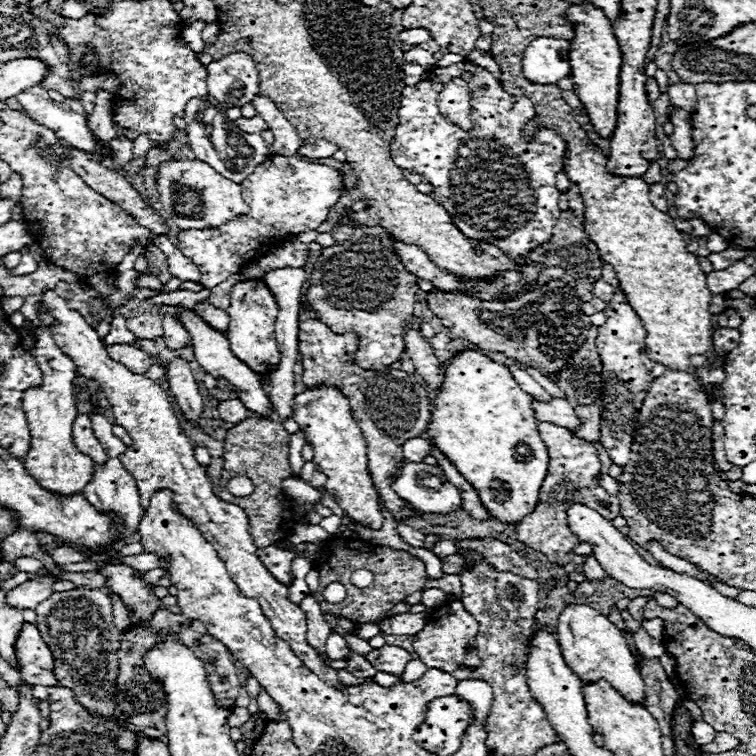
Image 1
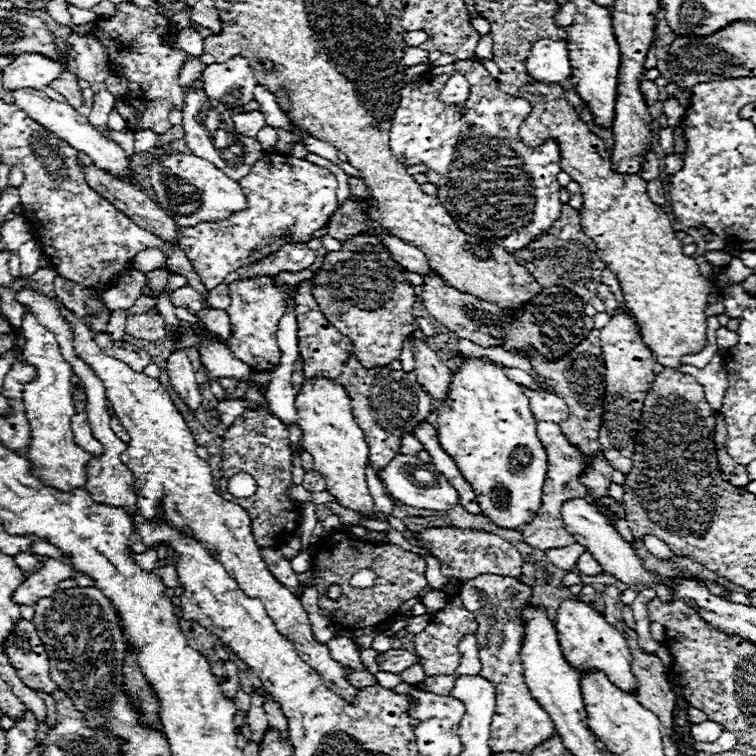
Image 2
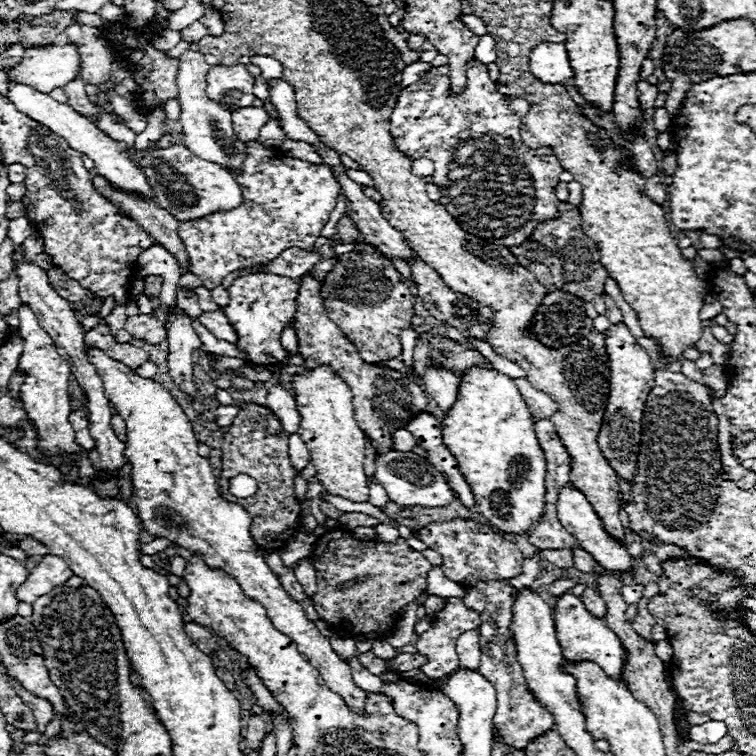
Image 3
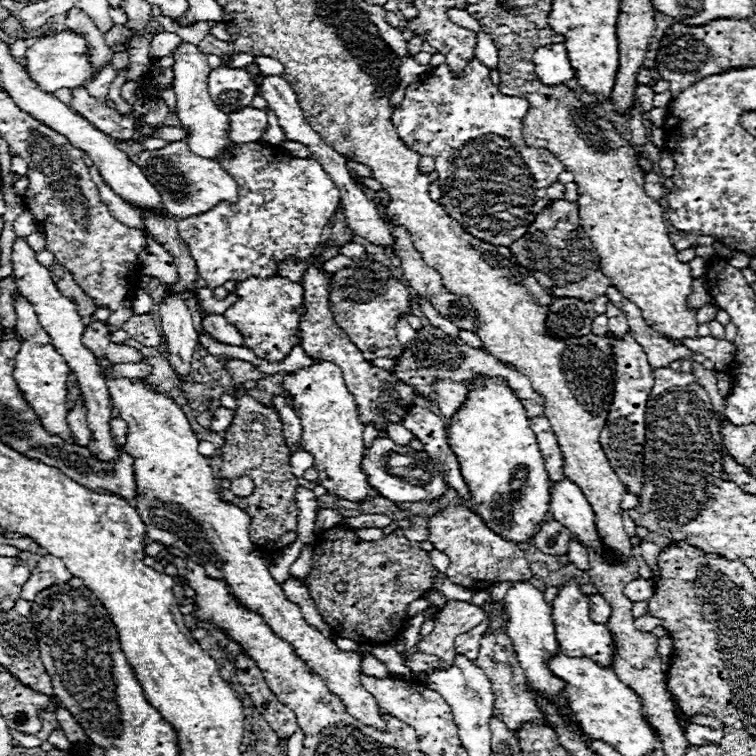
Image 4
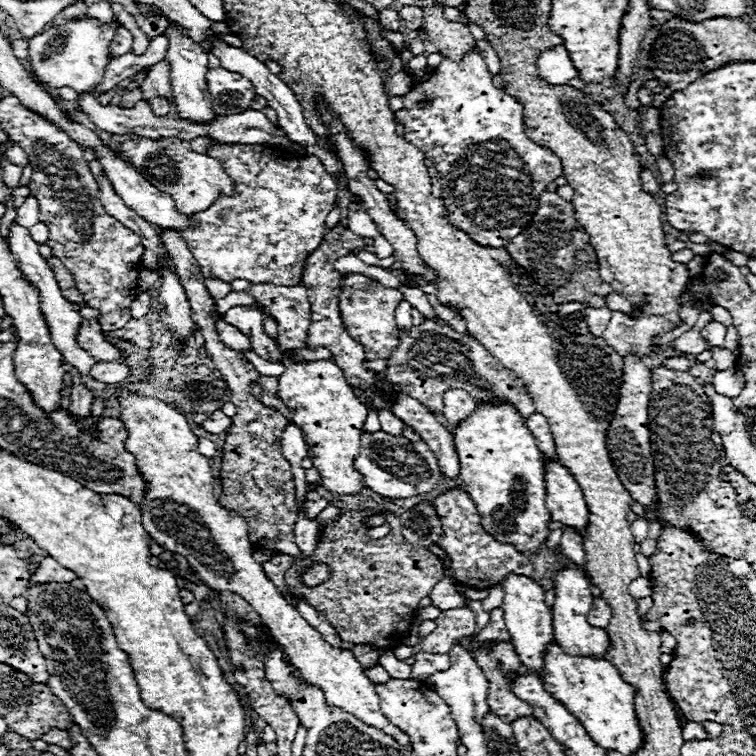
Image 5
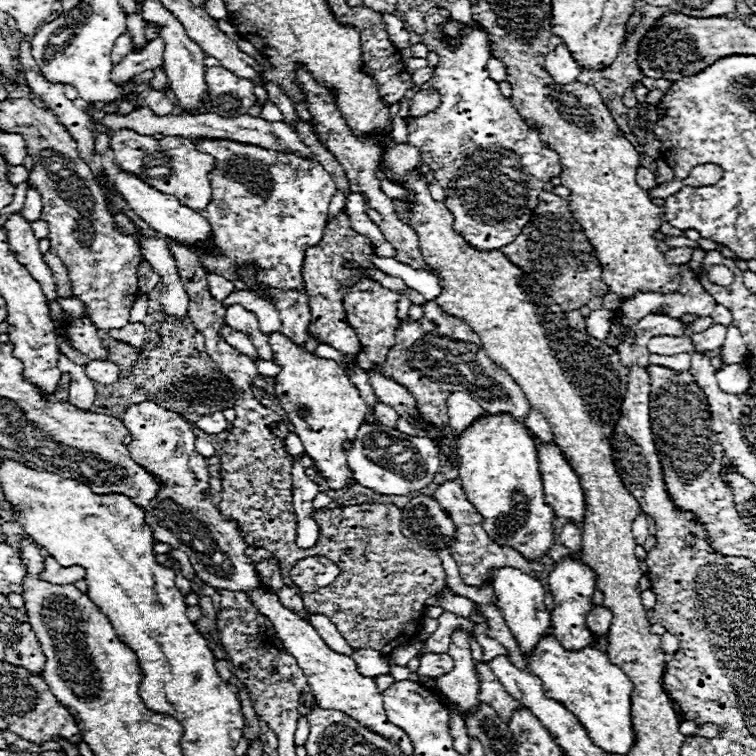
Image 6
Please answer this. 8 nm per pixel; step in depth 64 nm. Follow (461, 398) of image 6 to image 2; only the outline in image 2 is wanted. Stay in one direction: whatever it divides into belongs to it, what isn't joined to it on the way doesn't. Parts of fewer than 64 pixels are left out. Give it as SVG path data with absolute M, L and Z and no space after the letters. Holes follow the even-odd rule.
M414 338L414 364L416 364L416 380L426 388L426 392L436 398L444 400L450 384L450 368L438 358L438 354L422 340Z

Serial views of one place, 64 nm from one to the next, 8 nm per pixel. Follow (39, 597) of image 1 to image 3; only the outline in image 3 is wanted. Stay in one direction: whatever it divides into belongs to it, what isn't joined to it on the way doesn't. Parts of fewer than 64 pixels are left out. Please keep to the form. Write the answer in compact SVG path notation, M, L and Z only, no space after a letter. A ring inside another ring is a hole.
M44 556L34 570L30 572L28 580L20 586L20 592L16 592L16 598L26 604L34 604L38 596L48 594L54 586L64 584L72 576L72 570L68 564L58 556Z

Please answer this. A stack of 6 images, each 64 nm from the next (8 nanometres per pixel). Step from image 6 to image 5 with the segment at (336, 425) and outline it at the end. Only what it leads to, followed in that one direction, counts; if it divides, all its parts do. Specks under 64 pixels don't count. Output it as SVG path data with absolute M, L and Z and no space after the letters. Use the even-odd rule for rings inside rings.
M290 354L284 356L286 370L280 374L278 396L292 414L292 420L302 428L308 446L308 456L314 468L320 472L320 484L336 494L360 494L364 488L362 474L354 468L354 460L360 454L360 436L366 420L366 406L348 386L342 370L332 360L318 362L290 362Z

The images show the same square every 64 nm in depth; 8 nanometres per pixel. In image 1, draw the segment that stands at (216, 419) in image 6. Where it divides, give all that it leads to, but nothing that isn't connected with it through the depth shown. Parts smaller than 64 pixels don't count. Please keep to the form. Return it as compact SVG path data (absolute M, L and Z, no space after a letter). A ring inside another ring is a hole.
M238 398L220 402L220 404L218 404L218 410L220 410L222 420L224 420L224 422L230 422L230 424L238 424L240 420L244 420L244 416L248 416L246 406L244 406Z

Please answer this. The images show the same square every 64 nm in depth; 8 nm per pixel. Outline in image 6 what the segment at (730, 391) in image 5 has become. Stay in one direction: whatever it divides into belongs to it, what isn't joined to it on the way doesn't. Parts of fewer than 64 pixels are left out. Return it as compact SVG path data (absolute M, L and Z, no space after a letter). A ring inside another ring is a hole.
M732 364L717 371L716 378L722 391L740 394L750 385L750 374L746 364Z

